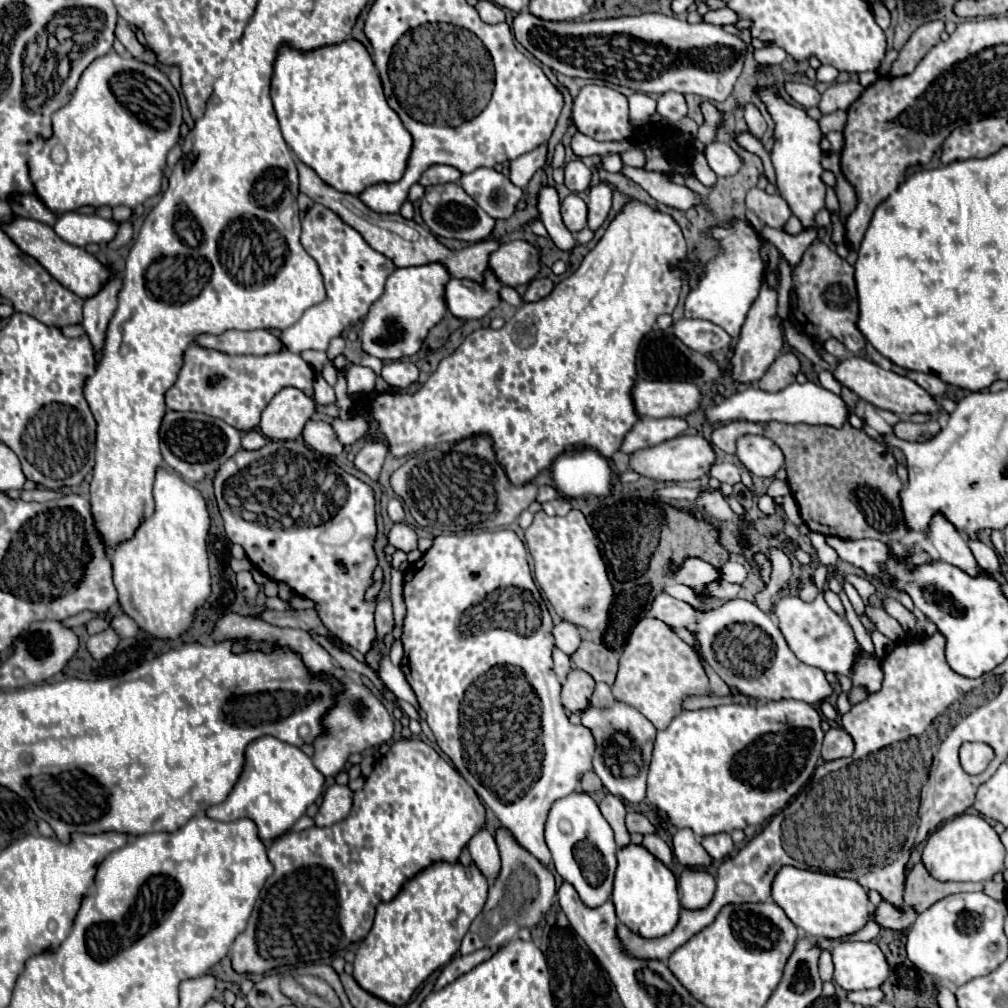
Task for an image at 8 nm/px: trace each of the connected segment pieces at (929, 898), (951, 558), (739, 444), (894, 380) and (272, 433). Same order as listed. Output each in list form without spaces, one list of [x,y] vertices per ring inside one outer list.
[[[918,862],[906,880],[906,906],[914,908],[916,914],[922,914],[926,908],[930,908],[934,902],[946,898],[948,894],[956,892],[976,892],[982,890],[982,884],[972,884],[972,882],[940,882],[934,880],[922,862]]]
[[[932,516],[926,534],[934,548],[940,552],[942,560],[962,568],[964,572],[970,572],[970,576],[978,574],[978,564],[966,544],[966,538],[956,530],[956,526],[946,516]]]
[[[740,436],[736,440],[736,456],[754,476],[772,478],[784,466],[782,450],[766,436]]]
[[[848,358],[848,360],[842,360],[836,370],[834,370],[834,376],[836,380],[850,388],[852,392],[856,392],[862,400],[874,404],[876,408],[882,408],[882,410],[890,410],[894,414],[930,414],[930,416],[936,416],[940,414],[942,406],[936,402],[936,398],[932,394],[928,394],[924,388],[920,388],[914,380],[906,378],[906,376],[898,376],[894,372],[886,372],[882,370],[878,364],[872,364],[864,358]]]
[[[282,388],[262,412],[260,430],[270,440],[296,440],[316,412],[314,398],[298,388]]]

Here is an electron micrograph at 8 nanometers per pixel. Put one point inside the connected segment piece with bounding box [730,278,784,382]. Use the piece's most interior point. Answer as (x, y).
(761, 339)

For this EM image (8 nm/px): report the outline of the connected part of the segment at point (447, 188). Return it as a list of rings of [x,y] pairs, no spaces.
[[[436,184],[428,186],[426,194],[420,204],[420,214],[424,224],[430,228],[432,234],[444,236],[444,238],[456,238],[456,240],[468,240],[468,242],[478,242],[484,240],[492,228],[494,228],[494,218],[490,218],[464,190],[462,186],[456,184]]]

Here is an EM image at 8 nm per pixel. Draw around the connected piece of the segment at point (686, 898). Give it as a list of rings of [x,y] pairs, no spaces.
[[[684,868],[680,874],[680,902],[684,908],[704,908],[716,890],[714,876],[704,868]]]

